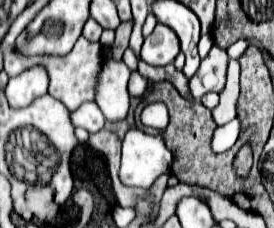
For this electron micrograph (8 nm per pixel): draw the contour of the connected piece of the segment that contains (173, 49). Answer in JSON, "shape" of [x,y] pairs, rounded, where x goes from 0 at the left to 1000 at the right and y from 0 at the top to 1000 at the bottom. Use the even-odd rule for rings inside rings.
{"shape":[[[569,105],[562,140],[518,193],[518,263],[547,289],[606,289],[620,281],[657,228],[642,149],[591,105]]]}

